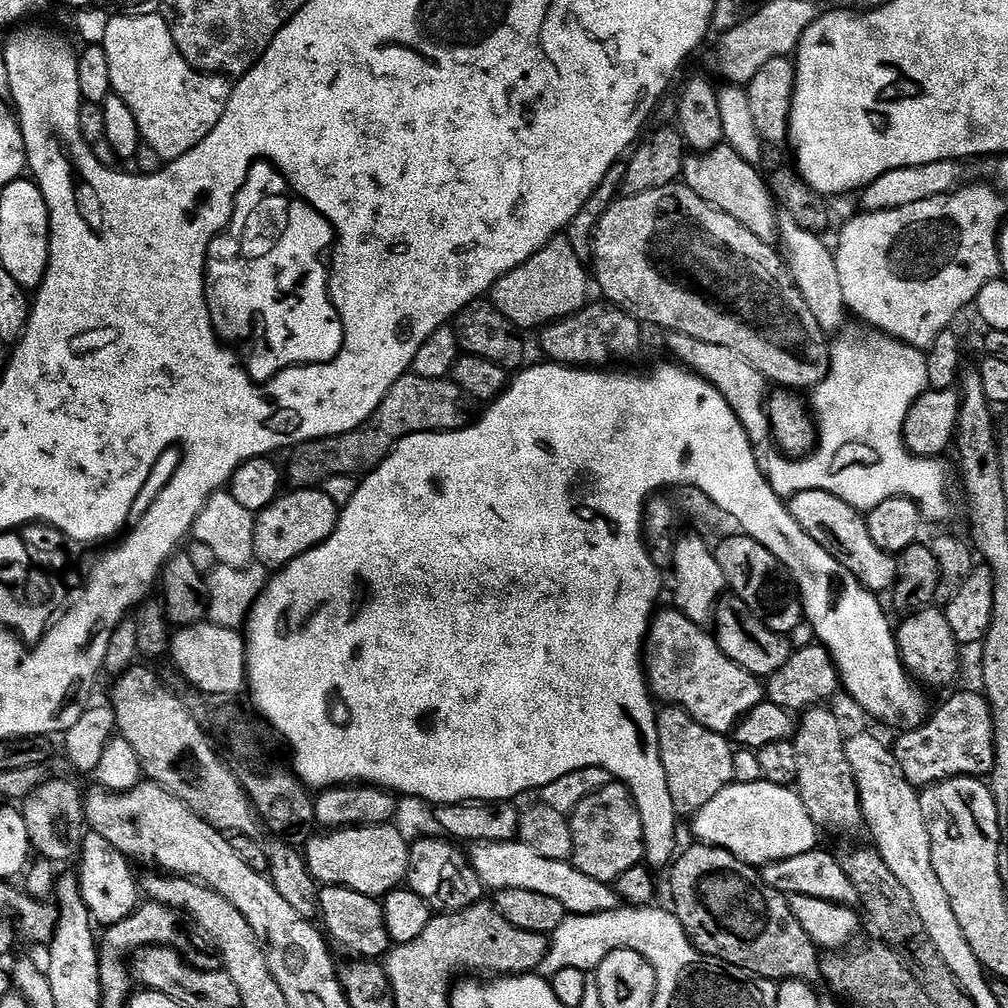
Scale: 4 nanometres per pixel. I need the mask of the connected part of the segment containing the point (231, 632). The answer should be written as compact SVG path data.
M211 622L192 624L189 628L176 628L170 636L170 657L176 668L197 688L208 696L236 698L248 683L248 655L246 640L235 628L219 628Z

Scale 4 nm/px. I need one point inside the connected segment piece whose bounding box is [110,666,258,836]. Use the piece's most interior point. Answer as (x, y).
(173, 752)

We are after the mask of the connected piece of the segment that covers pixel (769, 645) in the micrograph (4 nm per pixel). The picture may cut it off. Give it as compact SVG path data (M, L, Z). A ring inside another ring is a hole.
M731 594L721 596L718 603L716 603L714 635L716 644L722 650L722 654L726 654L726 658L730 658L730 662L742 666L742 670L761 678L773 676L775 672L782 670L782 666L786 666L786 662L793 653L787 635L771 632L749 610L746 602L742 602L742 598Z

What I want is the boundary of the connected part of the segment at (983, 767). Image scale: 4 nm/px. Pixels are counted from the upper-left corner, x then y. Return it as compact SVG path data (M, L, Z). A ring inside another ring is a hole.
M976 692L954 693L921 728L910 728L897 735L900 737L894 743L896 761L913 788L923 790L955 776L991 777L996 765L992 707L987 696Z

